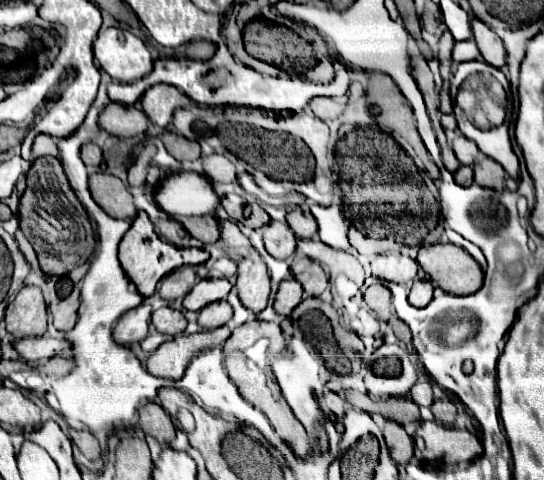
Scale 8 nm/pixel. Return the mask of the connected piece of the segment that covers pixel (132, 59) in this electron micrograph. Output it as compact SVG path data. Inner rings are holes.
M117 27L99 31L93 52L101 69L119 83L133 83L137 79L143 79L153 69L151 53L143 45L143 41Z

